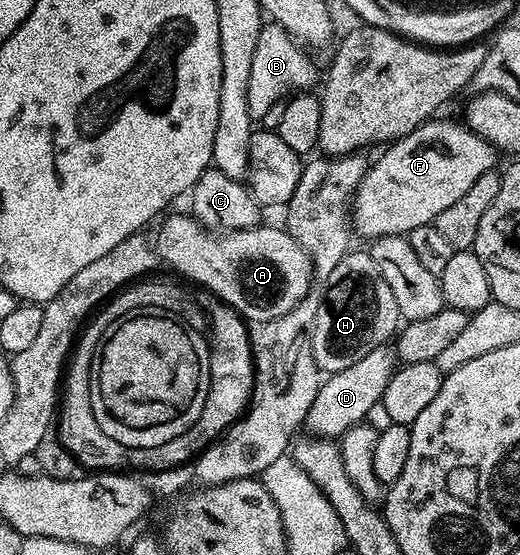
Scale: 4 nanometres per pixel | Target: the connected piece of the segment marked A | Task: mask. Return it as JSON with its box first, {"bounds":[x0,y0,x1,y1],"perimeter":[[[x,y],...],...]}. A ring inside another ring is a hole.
{"bounds":[154,214,314,324],"perimeter":[[[169,214],[164,224],[156,231],[154,250],[161,260],[164,259],[180,275],[201,283],[215,298],[223,299],[232,308],[239,311],[245,320],[253,324],[268,323],[274,317],[282,317],[306,297],[306,293],[314,285],[312,258],[294,241],[294,237],[283,226],[267,227],[261,225],[245,231],[226,231],[217,233],[204,227],[191,214]]]}

